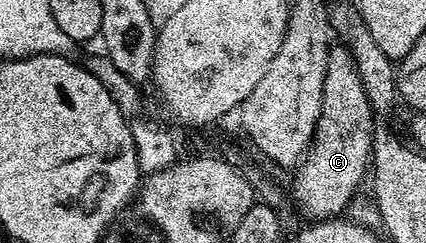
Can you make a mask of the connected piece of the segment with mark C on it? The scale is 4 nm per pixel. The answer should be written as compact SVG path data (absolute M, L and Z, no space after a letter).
M332 45L329 64L325 68L325 88L321 116L315 136L302 164L294 171L290 193L313 220L338 218L351 202L363 177L368 177L371 165L371 145L375 139L377 117L371 110L365 84L347 46Z

